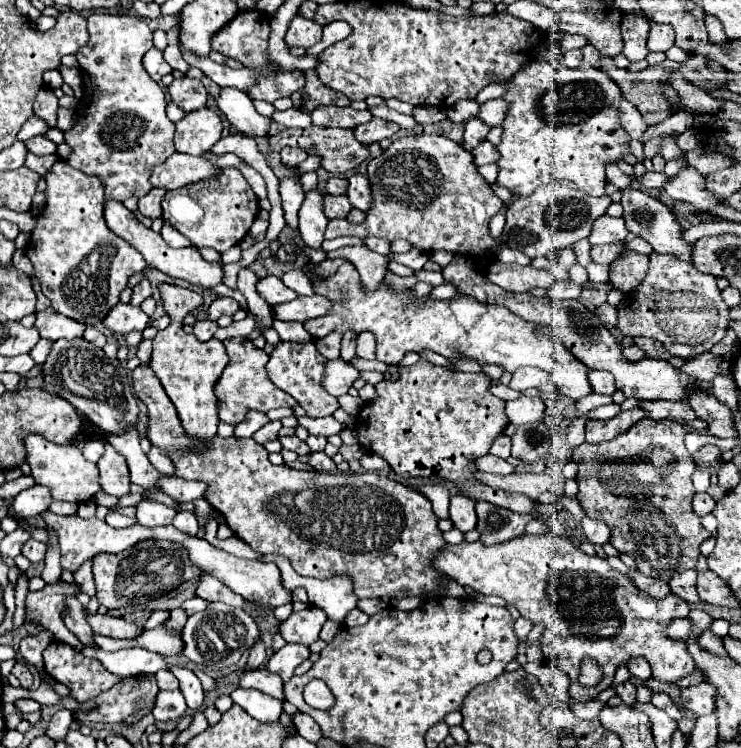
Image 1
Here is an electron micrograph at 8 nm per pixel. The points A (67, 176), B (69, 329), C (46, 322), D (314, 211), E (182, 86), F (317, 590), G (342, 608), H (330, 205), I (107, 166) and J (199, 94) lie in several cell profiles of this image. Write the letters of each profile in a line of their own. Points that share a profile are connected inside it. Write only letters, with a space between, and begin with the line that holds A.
A
B C
D
E J
F G
H
I

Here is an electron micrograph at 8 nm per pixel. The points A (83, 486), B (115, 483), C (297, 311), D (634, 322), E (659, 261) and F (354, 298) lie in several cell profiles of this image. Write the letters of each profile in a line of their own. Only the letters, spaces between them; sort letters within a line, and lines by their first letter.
A
B
C
D E
F

